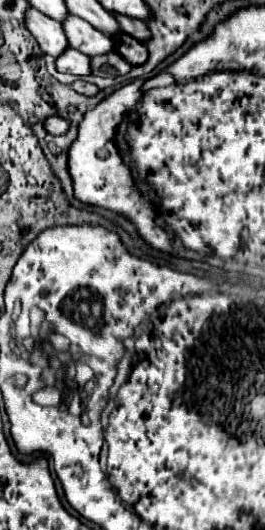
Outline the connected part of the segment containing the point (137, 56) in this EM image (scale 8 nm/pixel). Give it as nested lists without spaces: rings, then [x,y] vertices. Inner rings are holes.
[[[119,33],[119,35],[113,35],[113,45],[115,45],[115,51],[121,53],[121,57],[125,57],[131,65],[143,65],[145,59],[149,57],[145,45],[137,39],[133,39],[131,35],[127,33]]]

